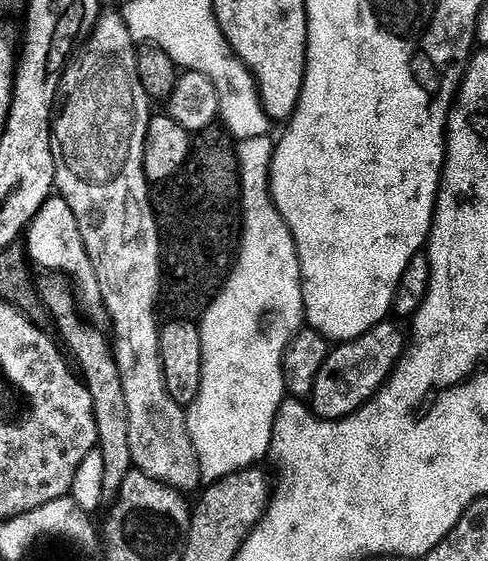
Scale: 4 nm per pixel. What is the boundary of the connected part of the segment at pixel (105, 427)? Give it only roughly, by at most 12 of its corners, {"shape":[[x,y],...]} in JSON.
{"shape":[[45,273],[40,301],[94,404],[112,500],[134,468],[130,411],[107,333],[84,322],[73,283]]}

